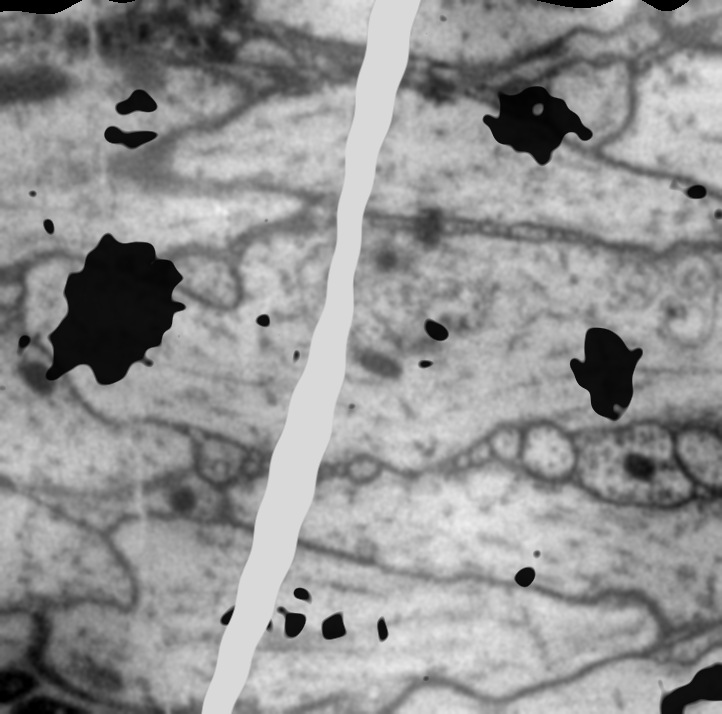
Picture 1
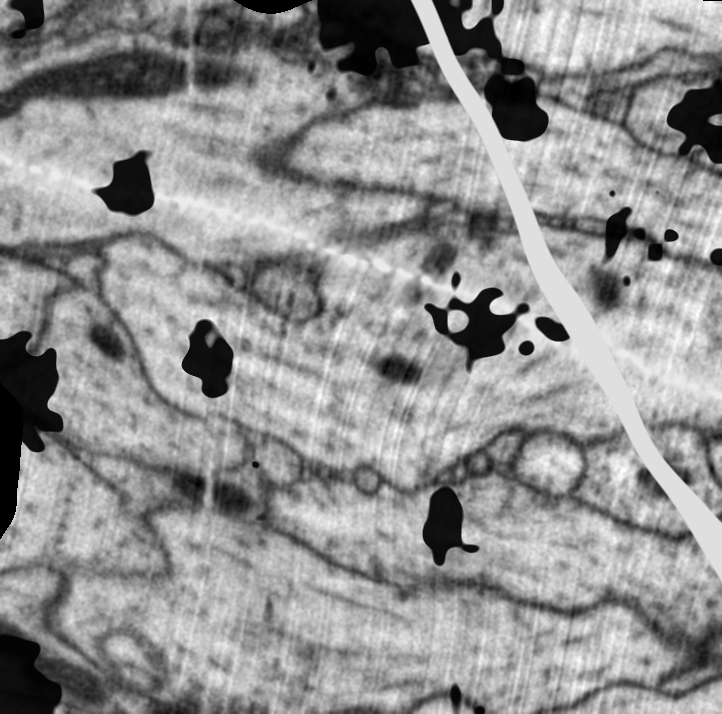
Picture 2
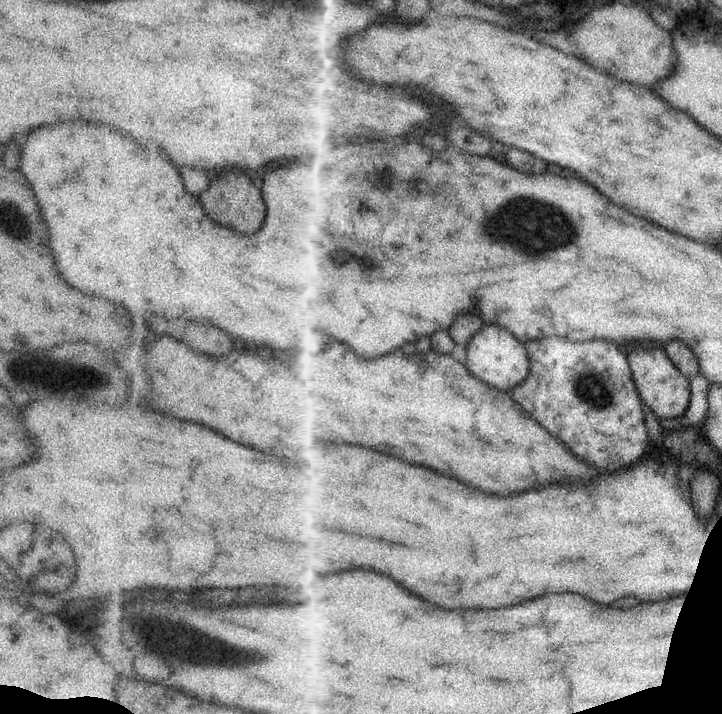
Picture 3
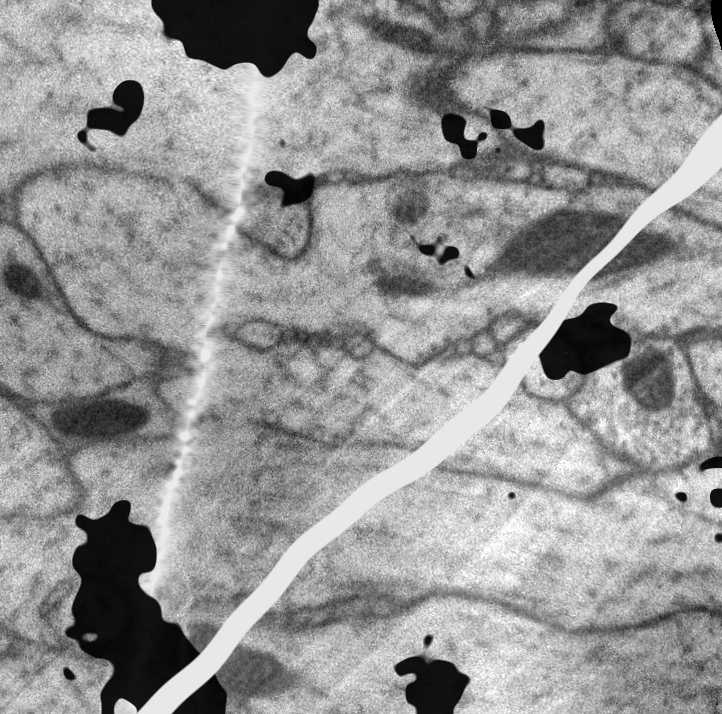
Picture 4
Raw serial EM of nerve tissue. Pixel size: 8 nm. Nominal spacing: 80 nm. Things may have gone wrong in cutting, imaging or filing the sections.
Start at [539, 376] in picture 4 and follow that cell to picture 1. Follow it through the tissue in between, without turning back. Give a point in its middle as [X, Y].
[545, 450]

